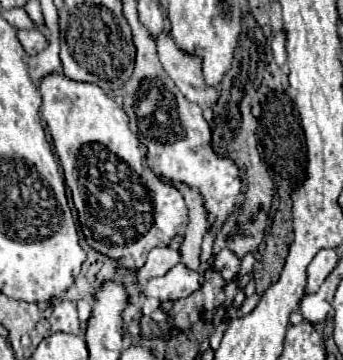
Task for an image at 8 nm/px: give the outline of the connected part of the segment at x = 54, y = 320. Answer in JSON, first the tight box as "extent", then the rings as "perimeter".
{"extent":[50,301,78,333],"perimeter":[[[58,301],[58,303],[54,303],[52,315],[50,315],[50,327],[52,327],[52,331],[78,333],[76,303],[72,303],[72,301]]]}

